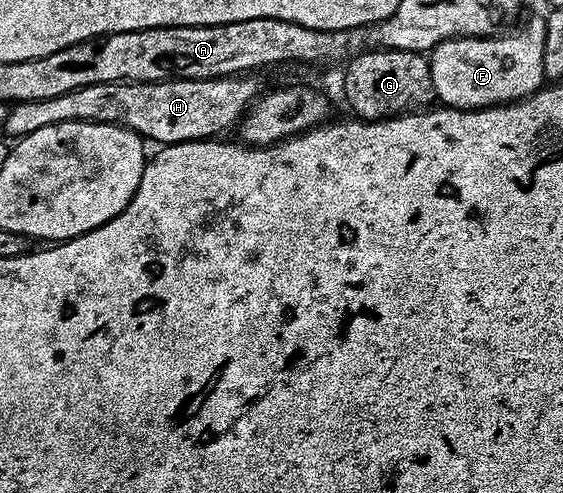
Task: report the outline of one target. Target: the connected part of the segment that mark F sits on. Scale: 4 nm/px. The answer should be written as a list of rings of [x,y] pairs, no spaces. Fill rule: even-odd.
[[[543,16],[532,17],[524,26],[521,27],[517,33],[512,33],[509,37],[505,35],[493,35],[490,37],[455,37],[449,41],[444,41],[441,45],[437,45],[432,50],[429,60],[430,75],[433,77],[433,91],[435,93],[435,100],[441,106],[449,109],[488,109],[491,105],[507,105],[510,101],[520,101],[524,97],[536,92],[545,84],[546,78],[543,69],[543,44],[546,41],[546,27],[547,23]]]

